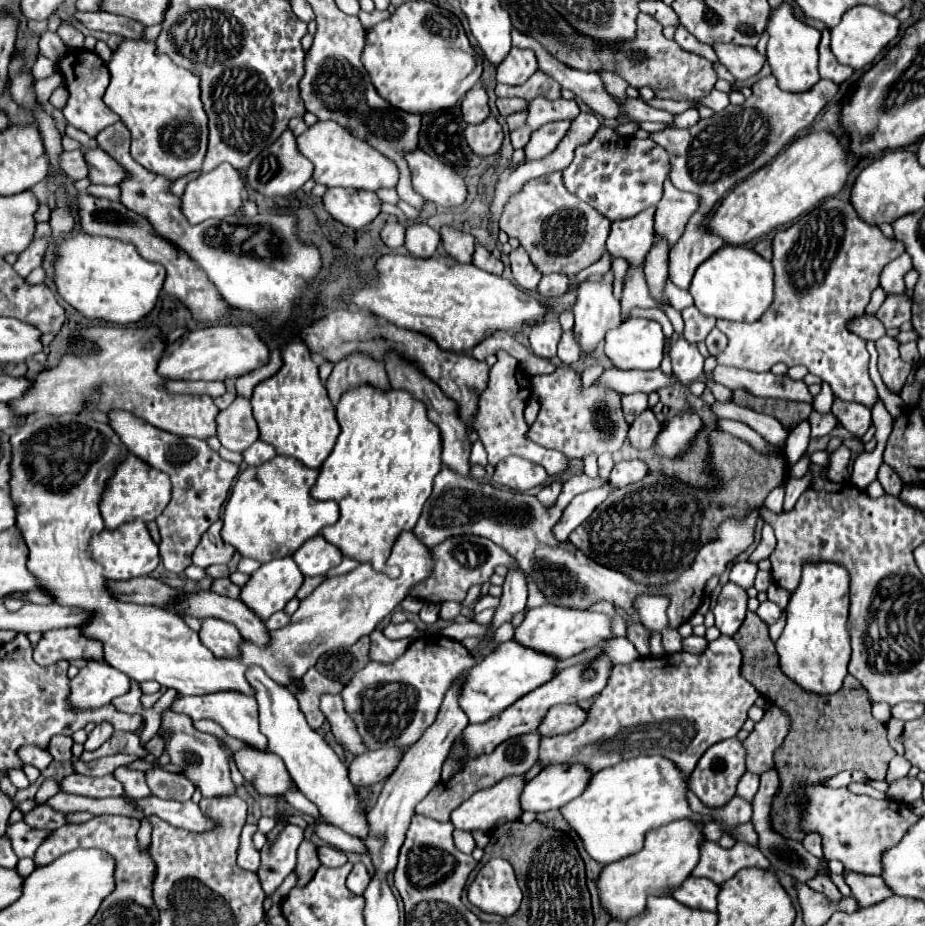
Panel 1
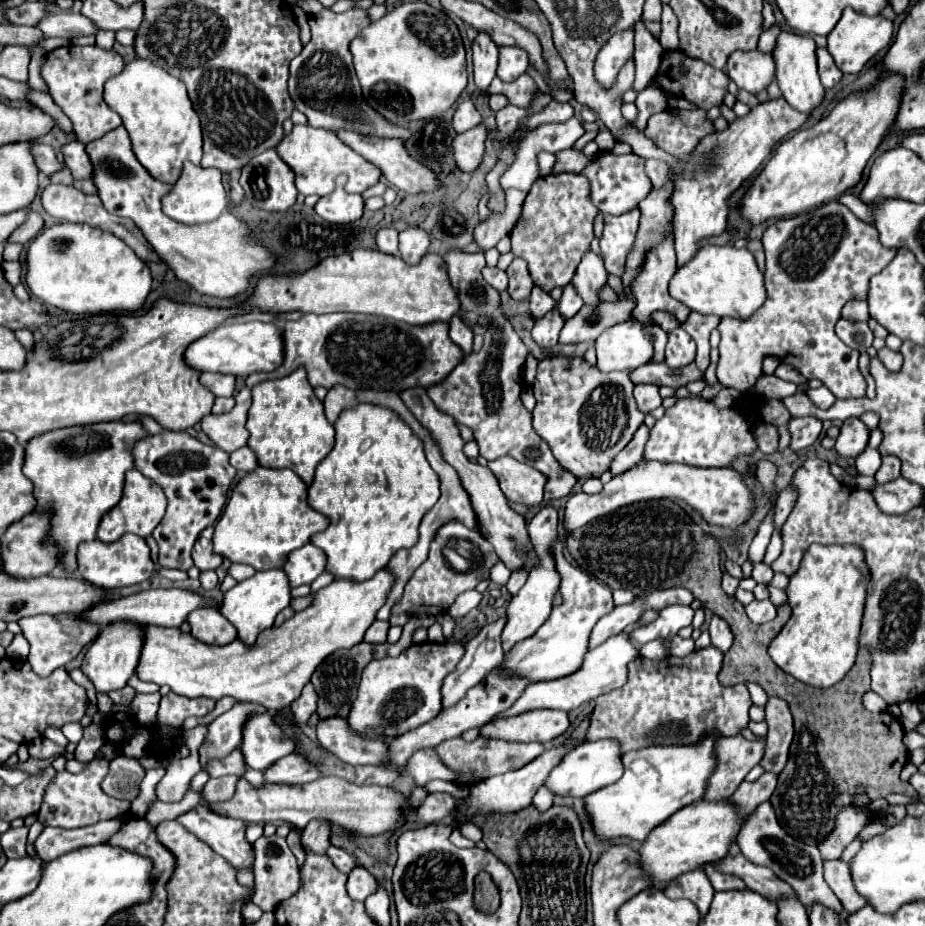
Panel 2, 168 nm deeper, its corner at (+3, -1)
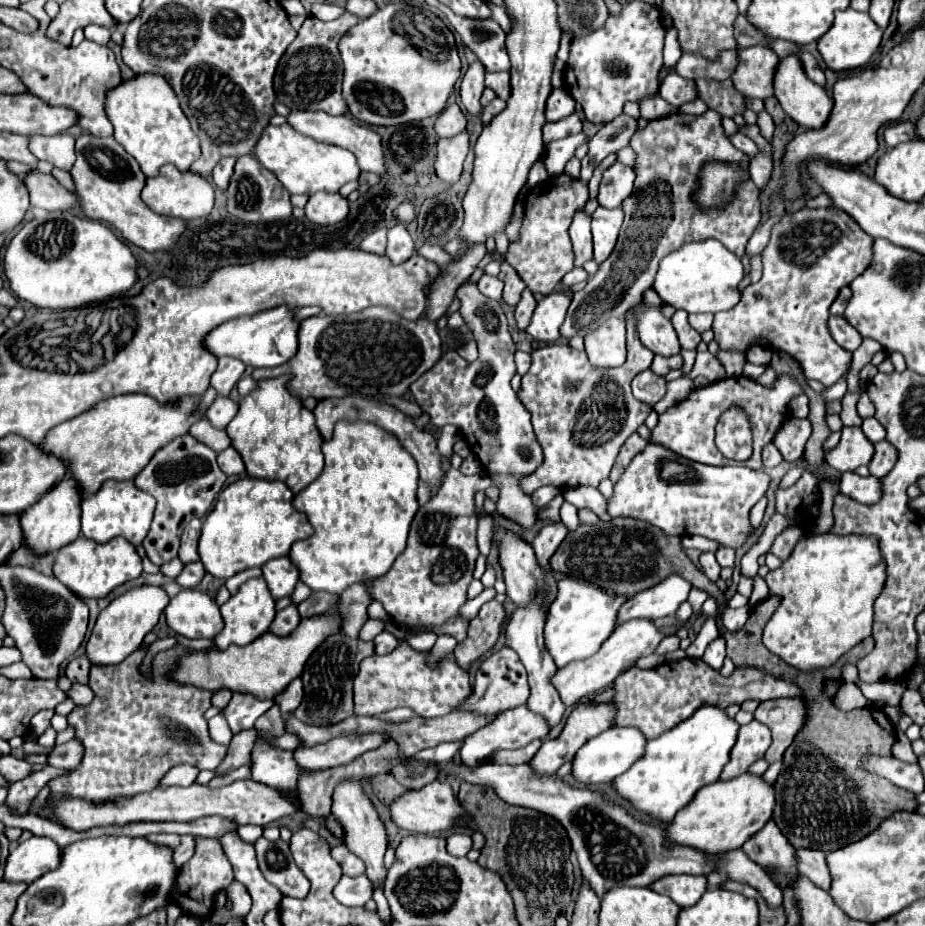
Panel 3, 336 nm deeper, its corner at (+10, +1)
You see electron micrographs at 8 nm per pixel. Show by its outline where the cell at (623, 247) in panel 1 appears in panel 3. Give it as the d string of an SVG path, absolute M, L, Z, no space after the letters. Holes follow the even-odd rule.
M597 208L593 212L591 230L593 230L593 248L595 248L595 262L603 264L609 254L615 248L619 228L623 222L623 210L621 208Z

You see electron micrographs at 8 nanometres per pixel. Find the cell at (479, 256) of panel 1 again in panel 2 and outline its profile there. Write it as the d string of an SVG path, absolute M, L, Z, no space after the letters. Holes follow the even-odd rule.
M484 268L482 270L482 274L484 274L484 280L490 284L490 286L494 286L498 292L502 292L502 290L506 290L508 288L508 276L506 276L506 272L502 272L502 270L498 270L498 268Z

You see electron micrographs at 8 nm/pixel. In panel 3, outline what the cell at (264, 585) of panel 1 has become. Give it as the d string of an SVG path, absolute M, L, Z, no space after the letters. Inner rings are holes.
M251 578L245 584L239 586L237 594L233 594L223 606L221 606L221 616L223 616L223 630L221 634L217 634L217 638L213 640L213 644L217 648L227 648L229 644L237 644L237 646L245 646L249 642L253 642L257 636L261 636L263 632L269 630L269 624L275 616L275 598L271 596L267 584L263 578Z

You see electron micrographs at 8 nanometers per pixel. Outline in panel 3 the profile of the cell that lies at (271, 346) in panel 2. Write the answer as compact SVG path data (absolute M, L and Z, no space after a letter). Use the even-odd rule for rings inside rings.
M273 308L269 312L259 312L257 316L243 316L223 322L213 332L205 336L205 348L215 356L231 356L241 360L245 366L253 368L273 368L287 362L297 352L297 330L299 322L293 320L293 312L287 308Z

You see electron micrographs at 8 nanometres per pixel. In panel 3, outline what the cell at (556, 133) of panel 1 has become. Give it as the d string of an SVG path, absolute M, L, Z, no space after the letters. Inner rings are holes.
M571 114L563 120L557 120L557 122L547 122L543 126L543 142L549 144L553 140L559 140L559 138L567 138L571 134L579 134L581 132L581 118L577 114Z

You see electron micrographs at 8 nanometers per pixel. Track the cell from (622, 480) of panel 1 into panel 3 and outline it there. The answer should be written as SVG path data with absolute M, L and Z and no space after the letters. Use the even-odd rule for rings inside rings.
M739 376L739 378L723 378L715 384L695 388L685 400L673 404L669 410L665 410L659 416L657 426L651 430L649 442L659 444L687 460L693 460L693 462L701 462L701 464L709 464L709 466L733 464L733 460L723 458L723 454L717 450L713 438L715 438L715 424L719 422L719 416L727 408L739 406L745 410L749 424L751 424L751 432L753 432L753 454L749 460L743 462L743 466L759 470L763 466L761 464L761 448L773 440L777 428L781 428L781 424L787 420L787 404L793 396L801 394L801 386L791 376L779 376L777 382L773 384L773 388L763 388L761 384L757 384L755 380L749 380L745 376Z

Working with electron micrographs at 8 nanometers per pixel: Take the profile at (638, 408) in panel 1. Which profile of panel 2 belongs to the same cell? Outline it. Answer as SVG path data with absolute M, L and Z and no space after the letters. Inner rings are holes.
M640 384L640 386L636 386L634 388L634 398L638 402L638 408L642 412L646 412L646 414L662 404L662 396L658 392L658 386L652 386L652 384Z

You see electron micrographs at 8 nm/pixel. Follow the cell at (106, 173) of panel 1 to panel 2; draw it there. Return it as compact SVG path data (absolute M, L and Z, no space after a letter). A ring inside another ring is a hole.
M70 140L60 150L64 154L64 164L70 168L72 176L76 180L82 180L82 178L90 178L92 176L92 164L90 164L90 158L88 158L82 142Z

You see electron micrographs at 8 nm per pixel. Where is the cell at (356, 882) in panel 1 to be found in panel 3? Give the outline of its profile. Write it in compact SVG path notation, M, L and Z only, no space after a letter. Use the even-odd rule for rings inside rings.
M365 874L353 878L341 876L333 894L345 906L365 906L365 902L373 896L373 882Z

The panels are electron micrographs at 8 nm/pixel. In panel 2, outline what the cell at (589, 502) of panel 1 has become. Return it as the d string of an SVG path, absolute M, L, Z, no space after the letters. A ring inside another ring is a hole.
M642 462L624 474L614 476L608 484L604 484L602 494L588 496L584 492L572 494L566 504L564 528L576 530L586 526L590 520L612 514L622 506L630 506L644 500L684 500L696 512L700 512L702 520L712 526L722 528L738 528L754 514L754 498L748 498L752 490L744 482L744 474L734 468L698 468L684 464L668 464L668 462Z

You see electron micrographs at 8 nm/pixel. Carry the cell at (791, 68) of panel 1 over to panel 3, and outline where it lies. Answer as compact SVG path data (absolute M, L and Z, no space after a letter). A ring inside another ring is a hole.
M789 54L787 58L783 58L777 68L775 68L775 98L779 100L779 104L783 106L785 114L789 118L793 118L797 124L805 126L805 128L821 128L827 118L829 118L829 112L833 108L833 100L827 96L827 92L813 84L807 76L805 76L805 70L803 70L803 64L799 60L797 54Z

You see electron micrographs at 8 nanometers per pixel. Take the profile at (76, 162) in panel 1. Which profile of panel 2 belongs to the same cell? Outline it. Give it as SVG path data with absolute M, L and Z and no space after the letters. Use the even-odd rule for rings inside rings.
M32 142L30 150L32 150L32 156L34 156L36 166L38 166L46 176L50 176L52 172L56 172L56 170L62 168L62 164L56 160L56 152L52 150L52 146Z

